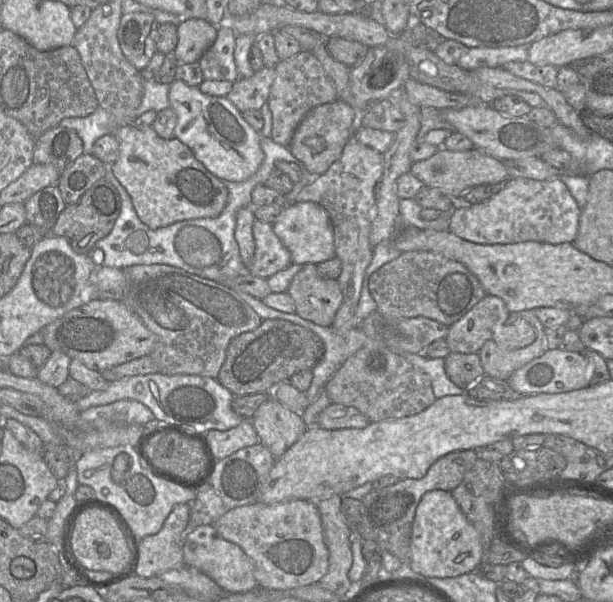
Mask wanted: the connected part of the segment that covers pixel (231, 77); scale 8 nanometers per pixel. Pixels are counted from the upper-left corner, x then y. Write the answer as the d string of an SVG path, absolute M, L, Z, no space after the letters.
M227 23L219 25L217 32L216 40L198 61L203 79L234 83L239 79L234 60L237 35Z

